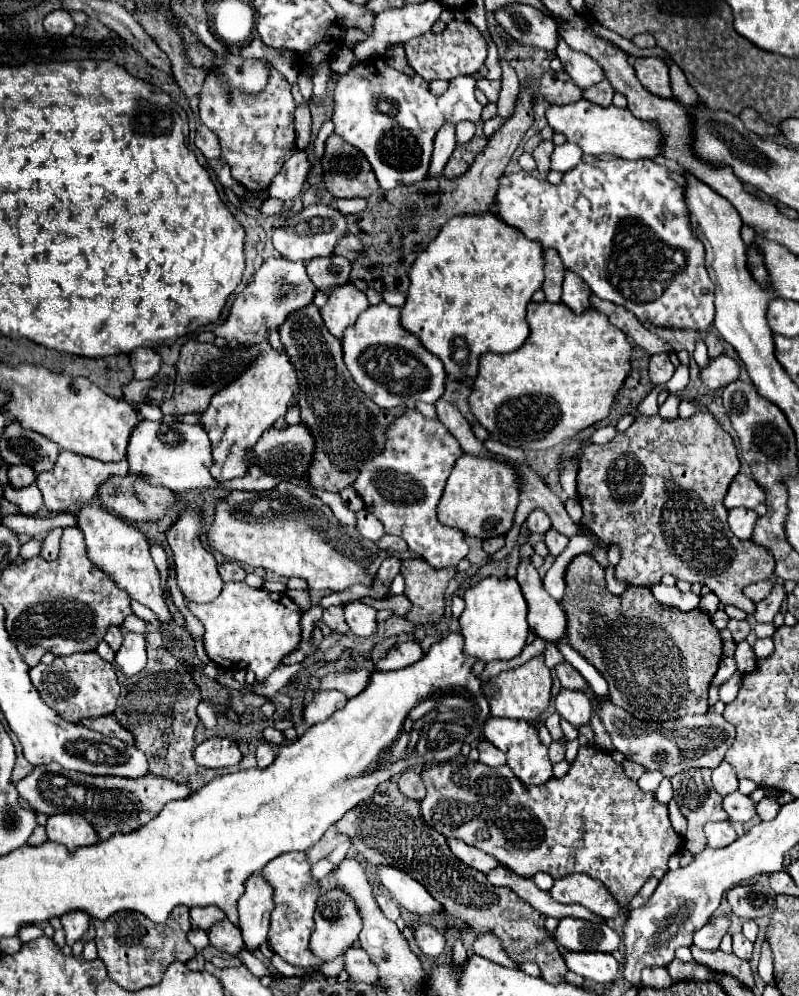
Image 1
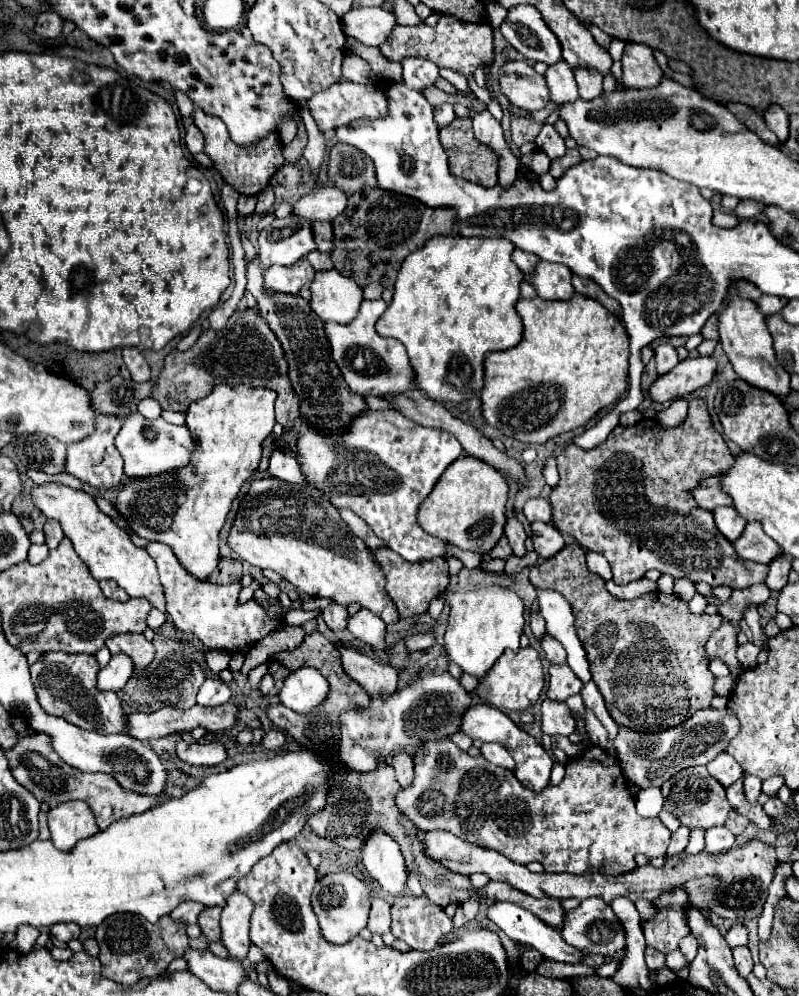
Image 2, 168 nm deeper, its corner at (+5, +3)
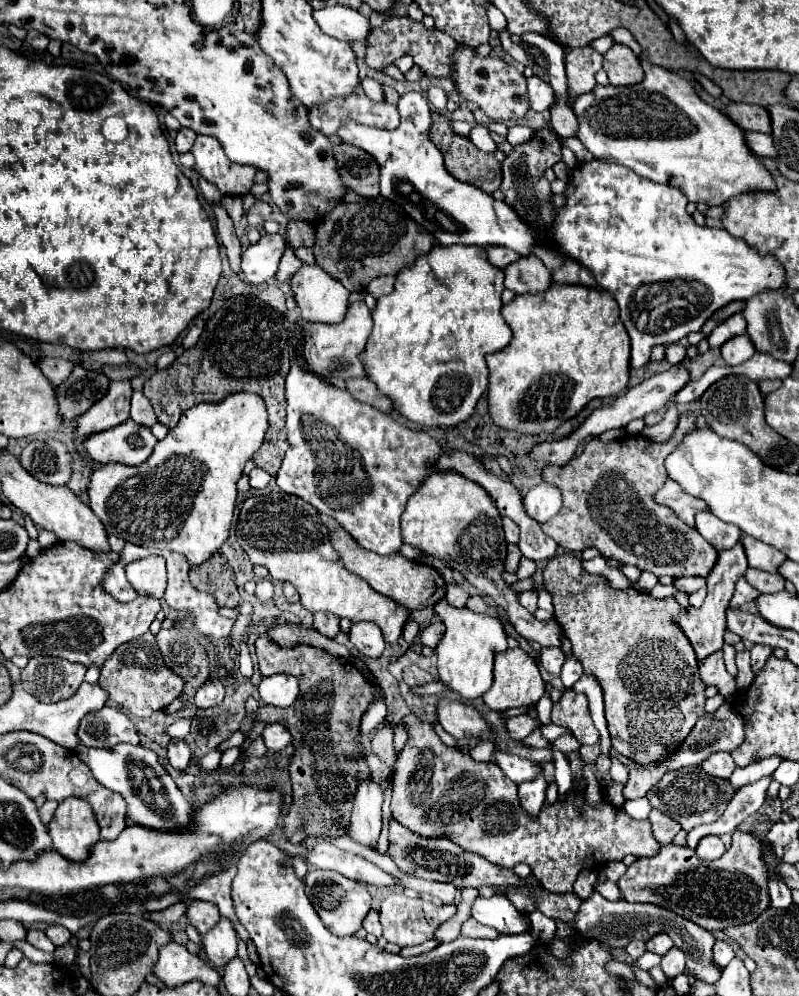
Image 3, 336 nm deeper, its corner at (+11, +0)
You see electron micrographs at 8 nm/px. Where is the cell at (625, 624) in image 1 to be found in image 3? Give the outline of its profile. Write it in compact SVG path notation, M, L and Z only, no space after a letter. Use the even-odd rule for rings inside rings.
M560 553L552 557L544 571L544 589L554 599L556 621L562 625L564 637L572 641L572 651L580 659L586 673L596 675L606 705L606 721L612 747L640 763L654 765L666 761L684 743L696 721L706 713L704 689L700 679L698 661L684 633L672 623L682 607L672 599L656 599L650 593L628 589L614 589L604 575L592 575L584 571L580 559L574 553Z

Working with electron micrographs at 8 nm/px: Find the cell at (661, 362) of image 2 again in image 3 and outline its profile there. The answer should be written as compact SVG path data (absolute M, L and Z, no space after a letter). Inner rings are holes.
M672 343L672 345L666 347L666 361L668 361L670 365L682 363L684 357L686 357L686 347L682 347L680 343Z

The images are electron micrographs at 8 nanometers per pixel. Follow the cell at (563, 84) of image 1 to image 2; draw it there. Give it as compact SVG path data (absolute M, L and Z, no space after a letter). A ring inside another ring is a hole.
M526 60L508 62L500 68L500 86L506 98L528 112L540 110L550 102L546 78L538 74Z

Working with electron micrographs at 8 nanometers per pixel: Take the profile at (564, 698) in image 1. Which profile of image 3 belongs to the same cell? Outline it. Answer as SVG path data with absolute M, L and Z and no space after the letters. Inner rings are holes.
M542 647L542 657L544 657L544 667L552 675L560 675L560 667L564 663L564 653L560 647Z

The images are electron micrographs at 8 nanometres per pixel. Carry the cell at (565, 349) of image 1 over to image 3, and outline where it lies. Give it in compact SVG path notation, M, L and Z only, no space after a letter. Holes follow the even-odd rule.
M552 283L542 293L536 293L536 295L532 295L532 293L516 295L508 305L502 307L502 317L510 325L510 329L514 331L514 337L512 337L512 341L502 351L486 355L488 369L490 369L488 403L490 403L490 415L492 415L494 425L498 425L502 429L514 429L514 431L520 431L520 433L530 433L530 435L552 433L560 423L564 423L566 419L578 415L590 399L618 395L622 389L626 389L628 379L630 379L630 337L628 337L628 333L626 333L626 329L624 329L624 325L620 321L618 303L616 303L616 299L608 291L590 289L590 287L584 287L584 285L558 285L558 283Z

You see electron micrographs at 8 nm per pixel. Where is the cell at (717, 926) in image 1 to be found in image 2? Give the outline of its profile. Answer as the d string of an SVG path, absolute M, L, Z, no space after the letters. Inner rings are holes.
M688 934L688 936L680 942L680 950L682 950L682 954L686 956L686 960L692 962L694 956L696 956L696 952L698 952L698 940L696 940L692 934Z

